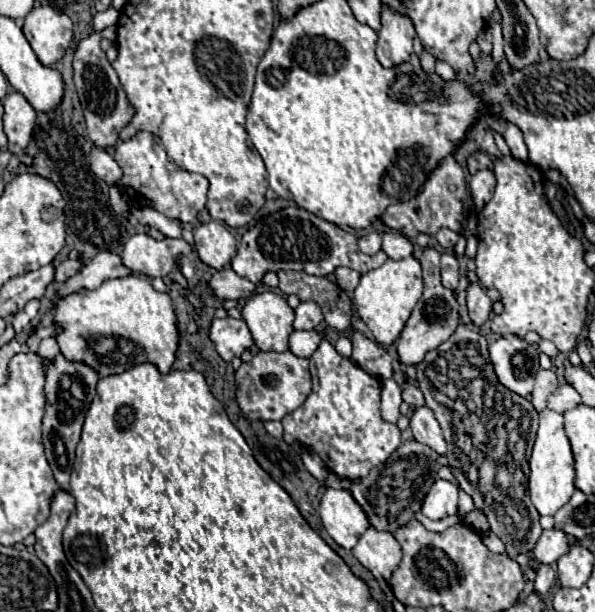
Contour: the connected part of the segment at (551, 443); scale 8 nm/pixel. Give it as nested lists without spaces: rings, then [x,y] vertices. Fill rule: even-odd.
[[[553,409],[541,411],[535,445],[533,445],[533,453],[529,459],[529,467],[531,467],[529,497],[535,509],[539,511],[539,515],[555,515],[569,501],[569,495],[573,495],[575,491],[575,467],[573,465],[575,461],[573,461],[569,439],[563,429],[563,415]]]

